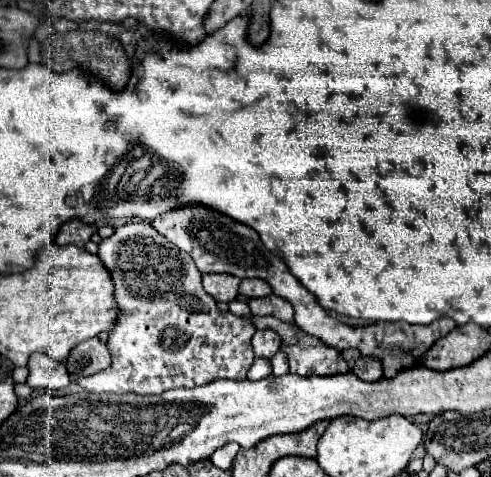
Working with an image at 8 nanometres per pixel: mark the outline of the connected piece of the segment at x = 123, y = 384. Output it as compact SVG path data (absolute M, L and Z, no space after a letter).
M128 222L118 226L110 238L104 238L98 246L98 256L110 270L116 286L116 302L120 308L118 322L108 338L108 348L112 354L112 366L94 376L78 378L76 382L94 394L114 392L114 394L160 394L170 388L194 388L208 384L218 378L244 380L248 368L254 362L254 352L250 346L254 324L234 314L222 314L216 300L202 288L202 274L194 266L194 260L184 250L170 246L166 238L156 232L148 222Z

